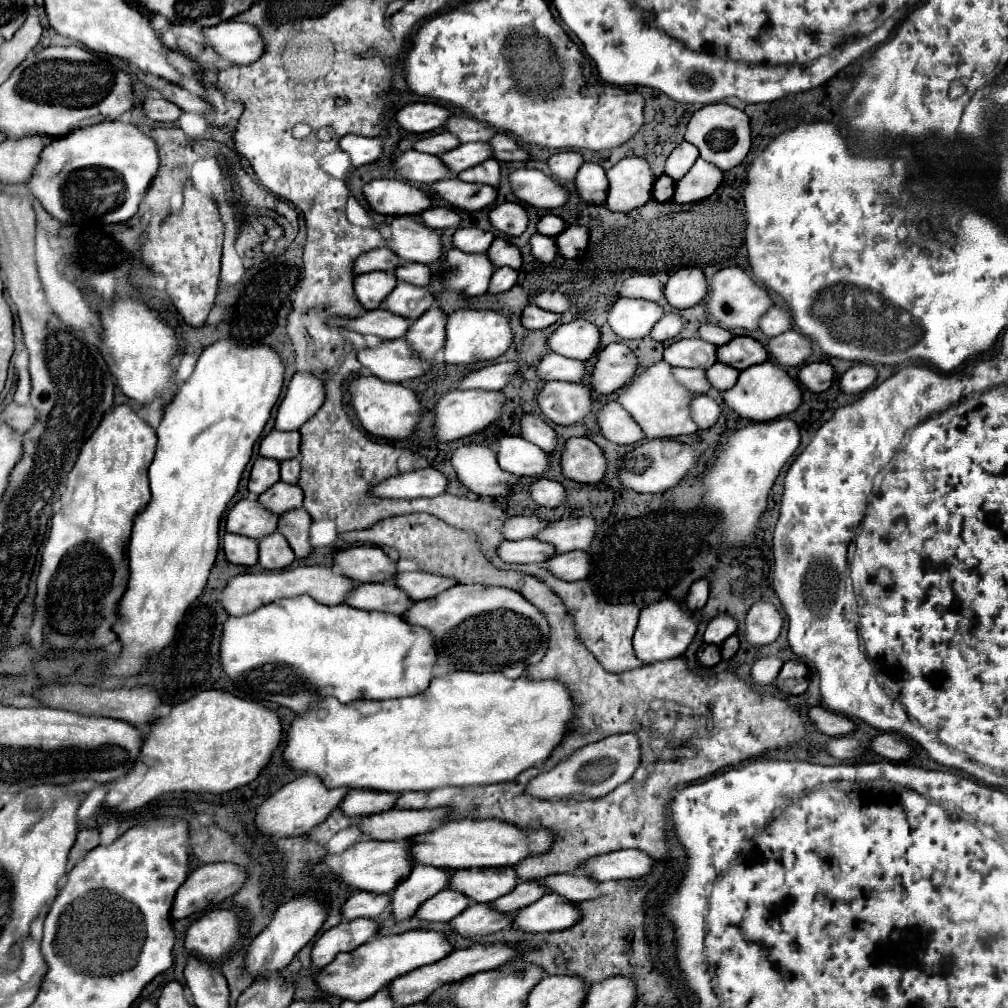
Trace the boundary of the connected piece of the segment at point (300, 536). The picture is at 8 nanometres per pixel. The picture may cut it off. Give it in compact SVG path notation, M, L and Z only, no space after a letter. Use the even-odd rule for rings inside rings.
M294 508L290 512L284 512L278 518L278 532L288 540L288 544L292 546L298 558L308 556L312 550L310 534L308 534L310 524L312 524L312 518L304 508Z

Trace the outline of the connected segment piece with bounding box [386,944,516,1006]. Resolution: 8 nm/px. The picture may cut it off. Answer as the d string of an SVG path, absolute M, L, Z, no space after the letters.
M474 944L470 948L464 950L452 950L448 956L444 956L444 960L438 960L434 964L416 968L412 972L408 972L408 976L400 976L396 980L392 980L386 990L392 996L392 1000L396 1000L396 1006L410 1006L410 1004L418 1004L424 1002L436 988L452 982L452 980L462 980L464 976L472 976L484 970L492 970L502 966L504 962L508 962L510 958L514 958L516 954L512 952L512 948L500 948L500 944Z

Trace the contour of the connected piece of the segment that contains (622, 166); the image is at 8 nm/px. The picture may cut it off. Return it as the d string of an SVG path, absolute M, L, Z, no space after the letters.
M624 158L608 172L608 198L606 208L610 212L630 212L634 208L644 206L652 194L652 168L644 158Z

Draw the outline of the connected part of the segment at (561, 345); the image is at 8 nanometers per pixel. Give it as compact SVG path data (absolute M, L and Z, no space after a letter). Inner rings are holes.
M572 320L556 328L548 338L548 348L556 354L574 360L588 360L596 354L600 344L598 328L588 320Z

